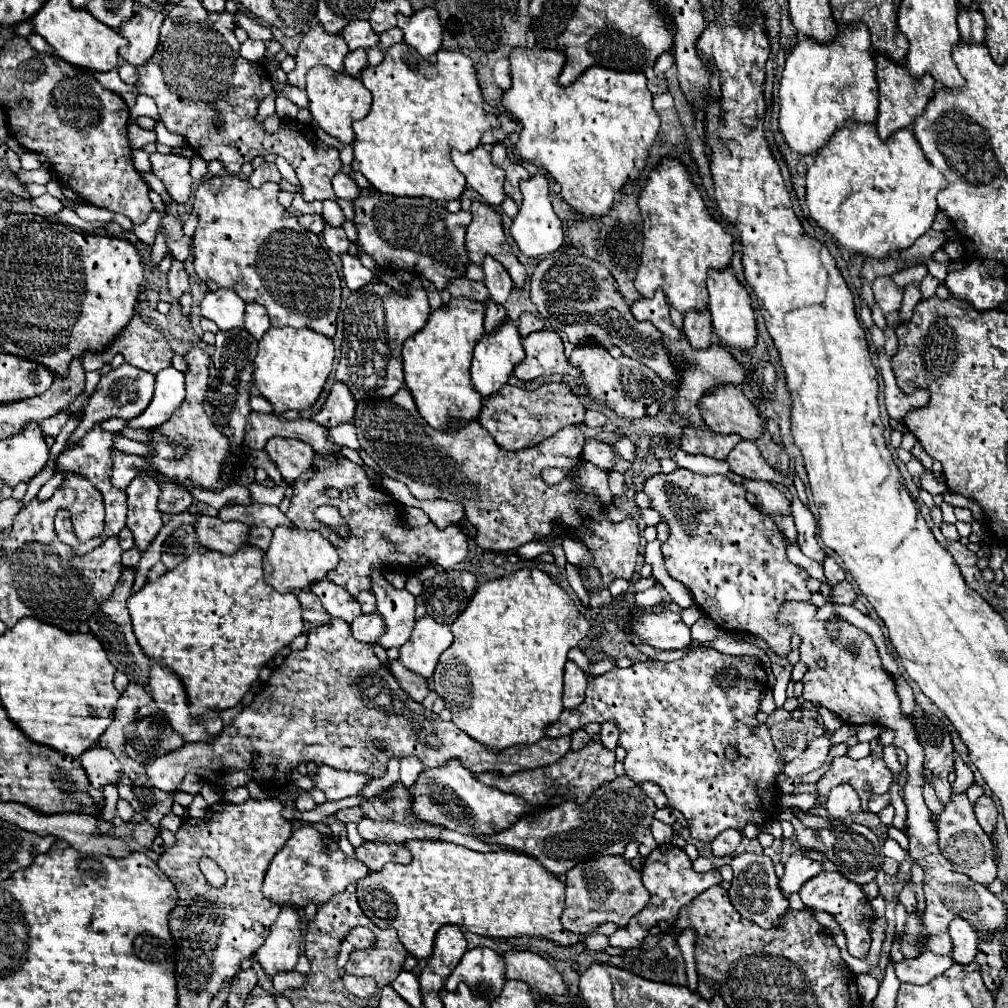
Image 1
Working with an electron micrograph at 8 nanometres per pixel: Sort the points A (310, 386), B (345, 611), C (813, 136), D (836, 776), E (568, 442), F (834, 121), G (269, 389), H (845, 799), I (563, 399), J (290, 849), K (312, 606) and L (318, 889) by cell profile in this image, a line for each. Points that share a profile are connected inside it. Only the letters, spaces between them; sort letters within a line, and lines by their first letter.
A G
B
C F
D
E
H
I
J L
K

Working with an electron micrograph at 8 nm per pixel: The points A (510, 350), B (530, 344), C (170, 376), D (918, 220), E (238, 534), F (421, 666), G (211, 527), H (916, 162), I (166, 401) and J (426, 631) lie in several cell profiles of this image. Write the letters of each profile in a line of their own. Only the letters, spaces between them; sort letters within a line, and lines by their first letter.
A
B
C I
D H
E G
F J

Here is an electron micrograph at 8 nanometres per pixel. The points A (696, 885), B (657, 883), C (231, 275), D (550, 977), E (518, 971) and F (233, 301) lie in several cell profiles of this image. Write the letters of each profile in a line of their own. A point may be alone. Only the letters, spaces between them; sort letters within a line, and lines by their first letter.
A B
C
D E
F

